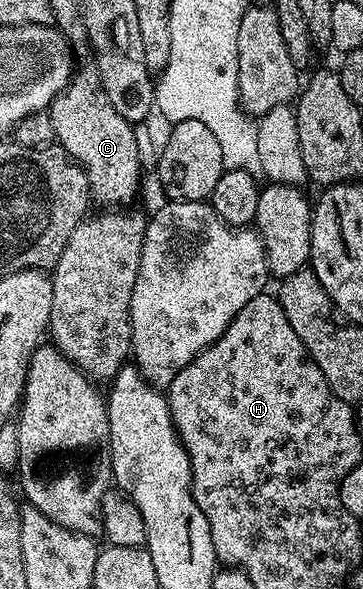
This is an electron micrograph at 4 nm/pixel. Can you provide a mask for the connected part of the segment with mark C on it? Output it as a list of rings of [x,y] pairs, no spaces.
[[[87,65],[80,71],[78,68],[67,82],[64,91],[57,93],[57,97],[51,102],[49,114],[53,121],[55,143],[64,147],[68,155],[83,166],[83,171],[87,174],[91,199],[111,209],[130,204],[127,202],[139,191],[139,143],[135,140],[136,128],[129,121],[125,121],[125,117],[121,117],[121,113],[113,109],[109,97],[105,97],[99,70],[93,65]]]

